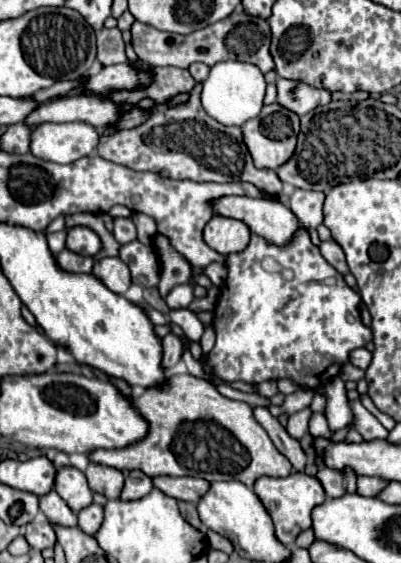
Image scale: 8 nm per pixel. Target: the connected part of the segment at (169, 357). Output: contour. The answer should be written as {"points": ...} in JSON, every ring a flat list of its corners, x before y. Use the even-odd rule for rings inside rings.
{"points":[[173,332,163,338,163,366,165,368,171,368,181,360,183,350,185,350,185,342,183,340,185,340,183,336,177,336]]}

